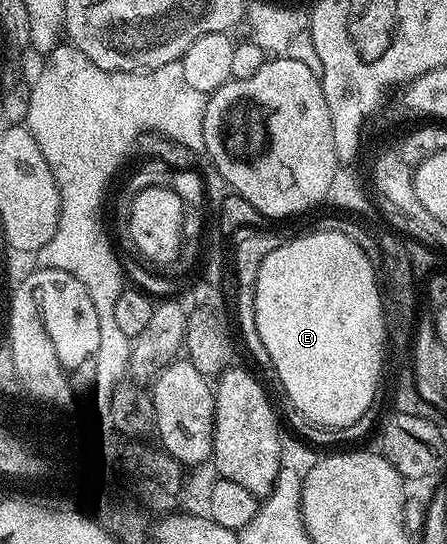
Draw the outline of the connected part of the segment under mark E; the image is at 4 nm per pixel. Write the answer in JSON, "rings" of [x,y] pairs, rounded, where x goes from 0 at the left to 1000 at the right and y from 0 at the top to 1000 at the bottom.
{"rings":[[[716,436],[694,443],[662,443],[647,458],[633,458],[602,480],[579,491],[573,531],[568,535],[568,594],[575,597],[579,623],[604,654],[609,684],[617,699],[629,699],[638,722],[647,728],[653,750],[673,759],[705,781],[723,781],[729,789],[765,789],[819,765],[843,730],[843,706],[852,700],[852,654],[866,649],[861,585],[855,581],[855,526],[848,522],[848,502],[837,482],[821,467],[805,467],[781,452],[770,439]]]}

